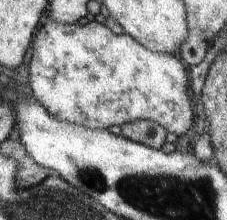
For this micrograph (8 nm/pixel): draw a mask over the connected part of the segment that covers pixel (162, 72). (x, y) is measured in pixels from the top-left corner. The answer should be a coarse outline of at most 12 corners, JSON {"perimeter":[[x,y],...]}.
{"perimeter":[[101,19],[35,31],[29,84],[60,121],[194,126],[178,55]]}

